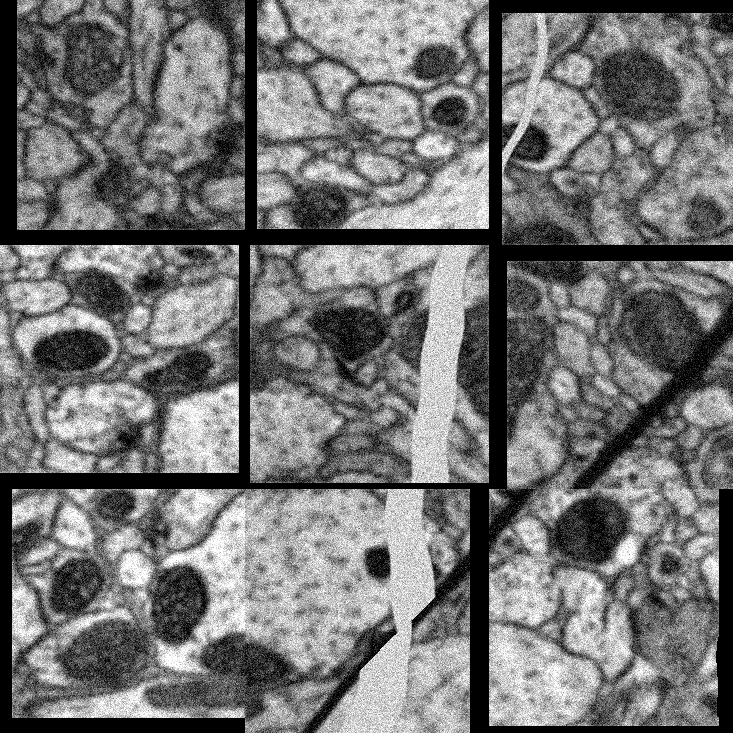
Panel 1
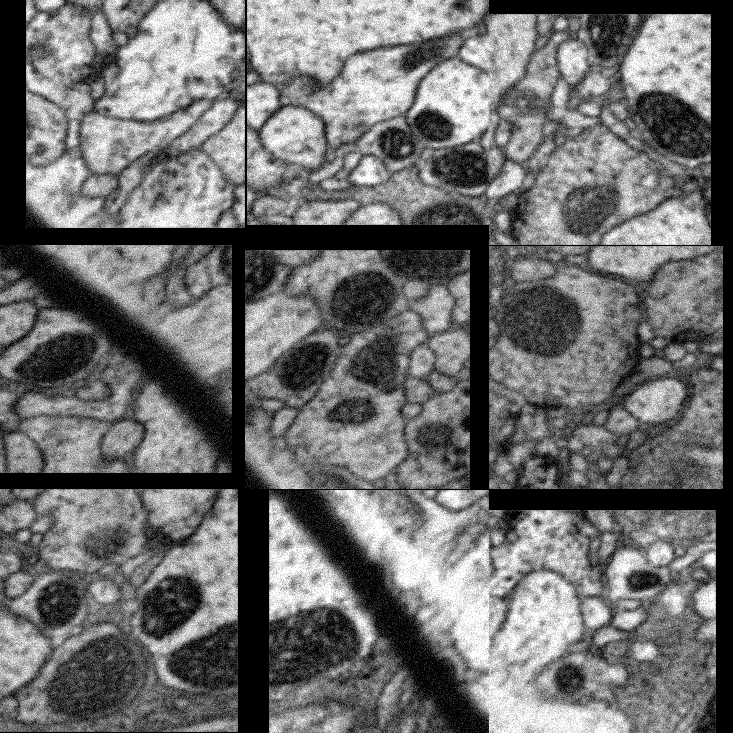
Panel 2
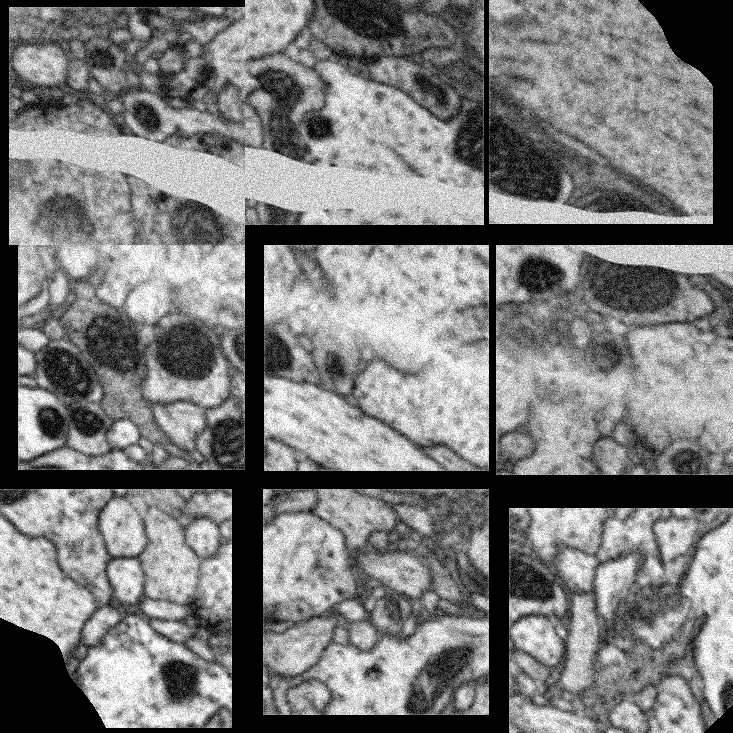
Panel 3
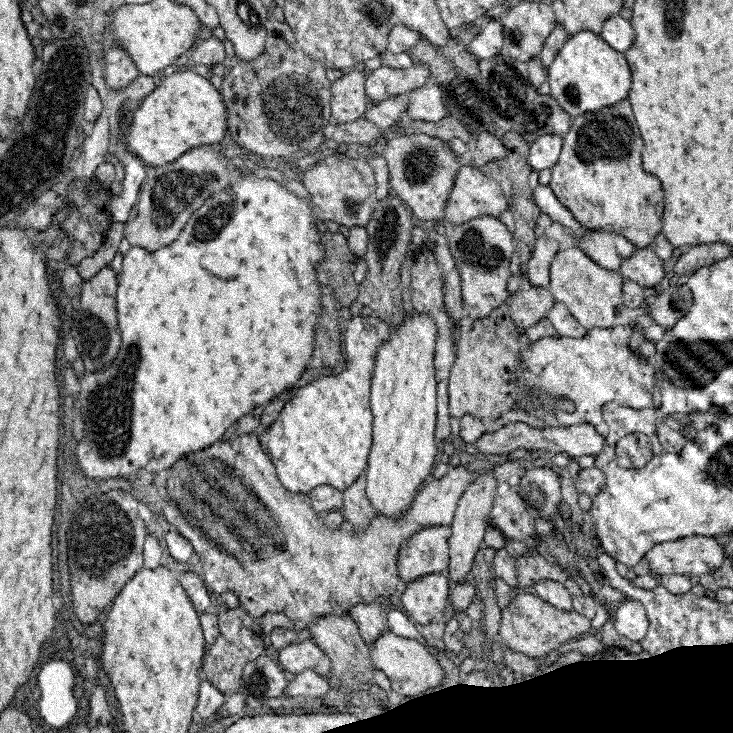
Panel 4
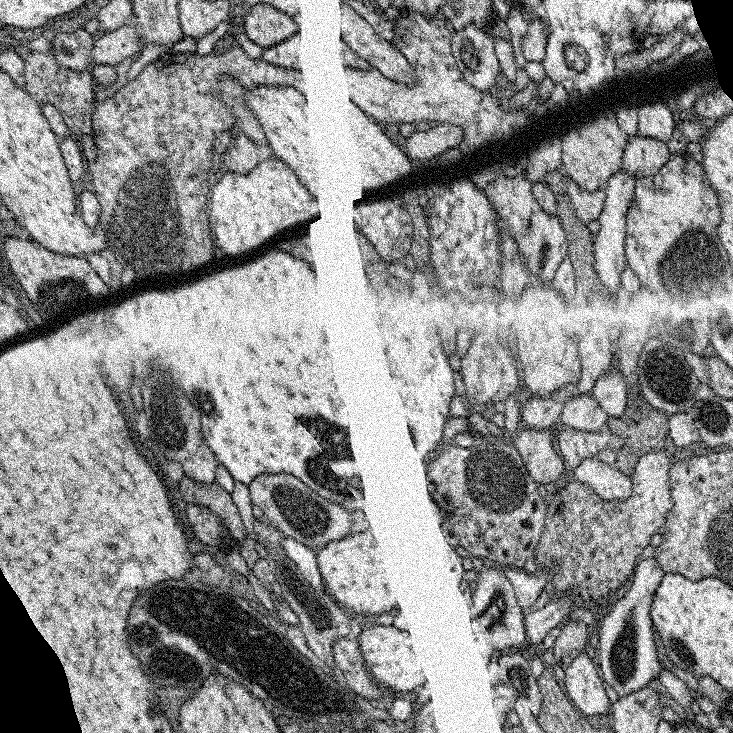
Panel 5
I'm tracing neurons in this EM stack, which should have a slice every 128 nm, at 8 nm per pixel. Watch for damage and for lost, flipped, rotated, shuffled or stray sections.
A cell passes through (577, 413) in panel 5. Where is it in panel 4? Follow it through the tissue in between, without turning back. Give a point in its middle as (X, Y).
(385, 114)

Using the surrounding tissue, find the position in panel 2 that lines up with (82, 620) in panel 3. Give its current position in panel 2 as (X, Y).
(252, 38)

